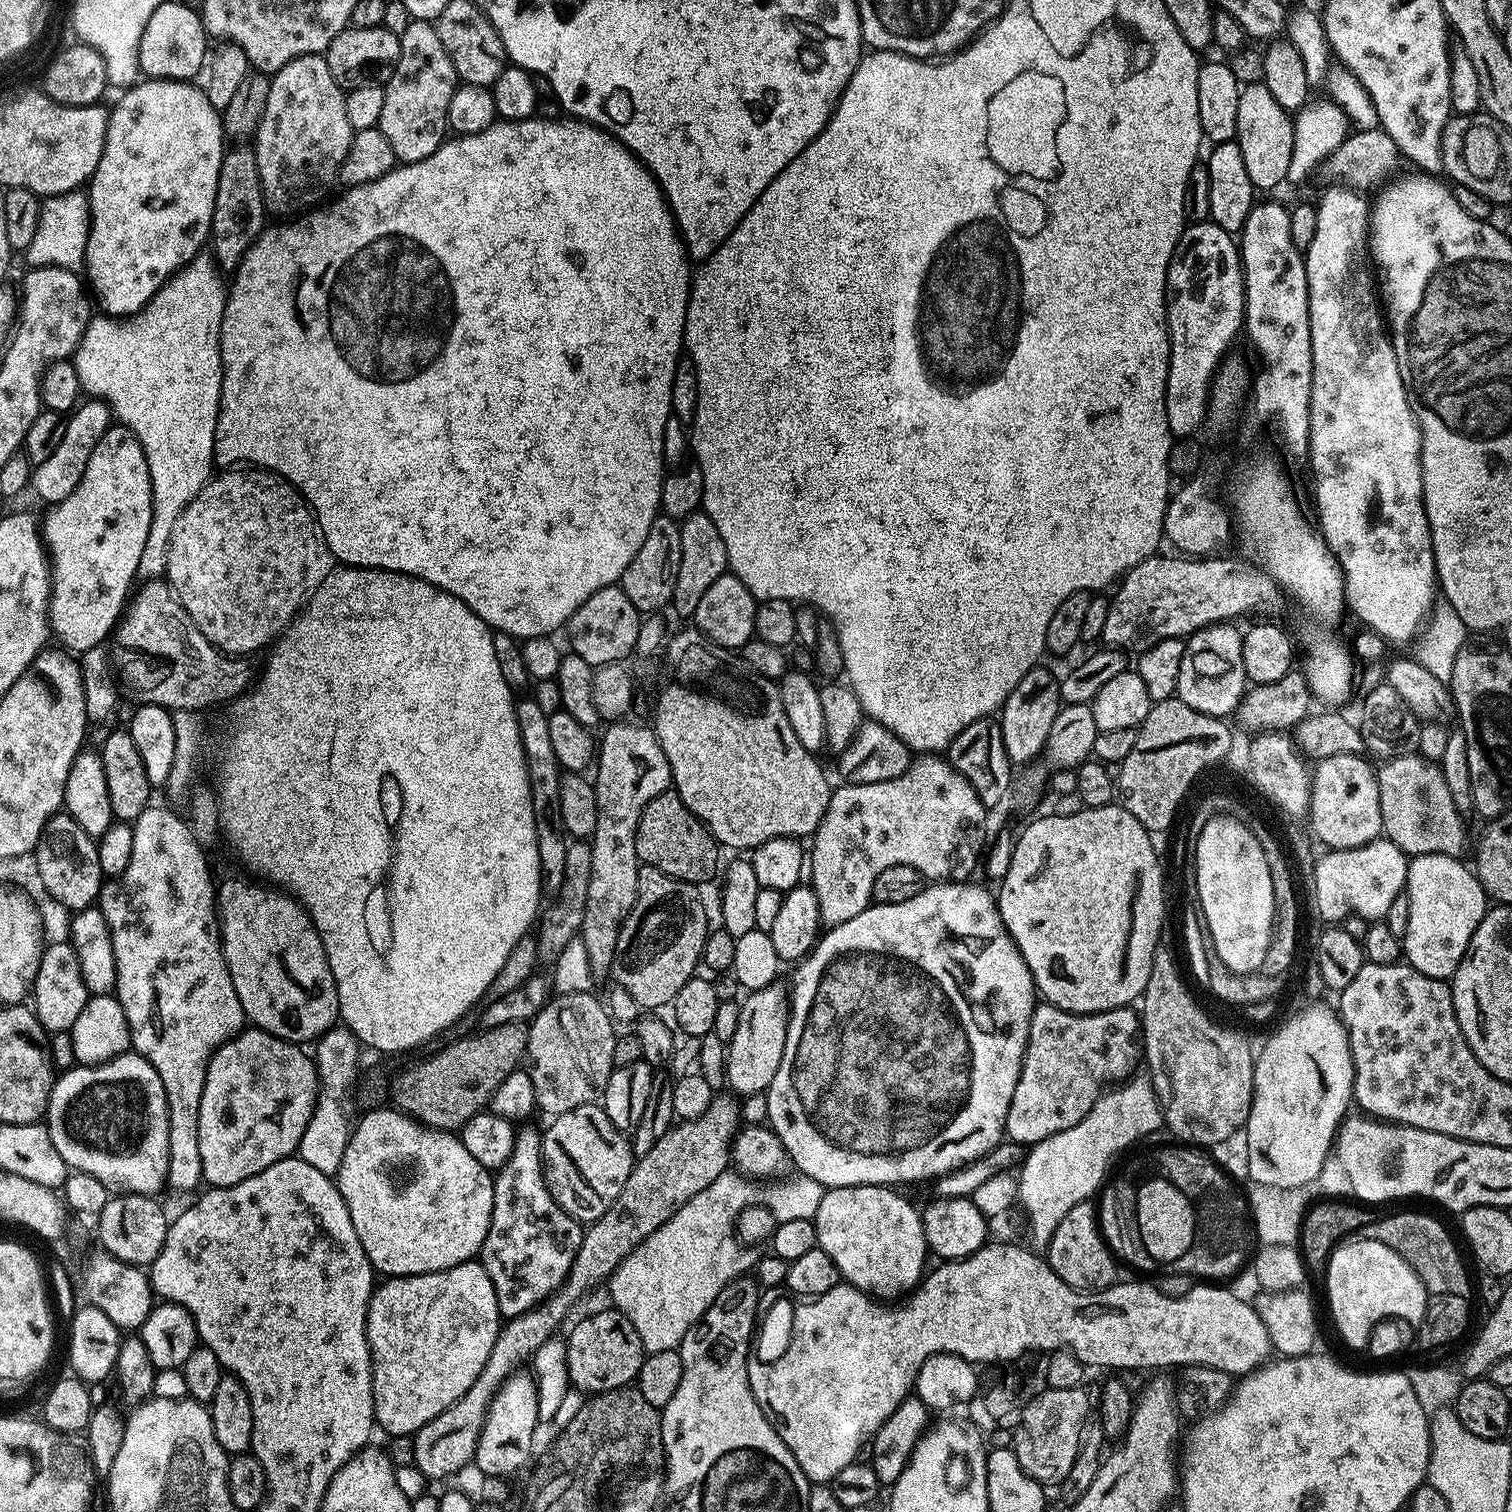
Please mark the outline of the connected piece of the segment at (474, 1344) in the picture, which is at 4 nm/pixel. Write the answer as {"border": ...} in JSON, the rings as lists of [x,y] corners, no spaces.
{"border":[[[475,1259],[468,1260],[444,1272],[427,1272],[417,1276],[394,1276],[383,1281],[385,1284],[375,1289],[372,1301],[368,1303],[368,1348],[372,1352],[372,1385],[374,1386],[374,1410],[376,1411],[376,1424],[384,1427],[392,1436],[411,1437],[426,1422],[438,1418],[442,1410],[446,1410],[454,1402],[474,1386],[478,1374],[486,1366],[486,1358],[490,1358],[490,1350],[494,1350],[494,1342],[498,1338],[502,1327],[502,1317],[498,1310],[498,1298],[494,1294],[494,1286],[490,1282],[490,1274],[486,1274],[484,1265]]]}

